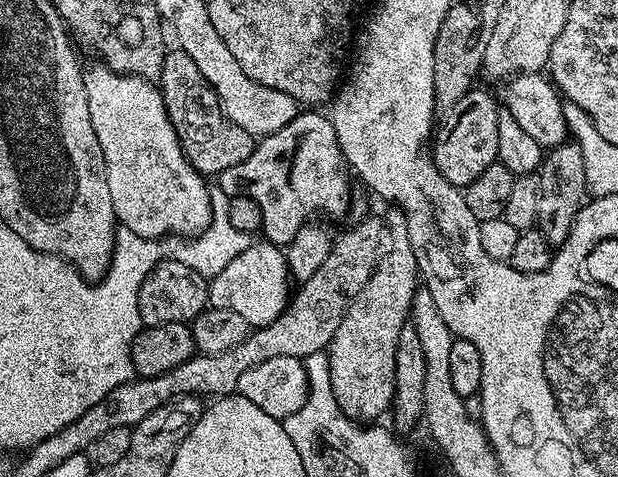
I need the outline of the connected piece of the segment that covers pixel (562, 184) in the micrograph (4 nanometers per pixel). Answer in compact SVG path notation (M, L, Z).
M573 140L561 142L559 146L551 146L545 151L541 166L536 171L540 184L540 201L536 212L538 225L536 229L548 240L551 248L557 248L568 240L568 232L572 232L572 224L576 224L576 216L588 201L588 191L584 180L584 152L580 152L578 143Z

